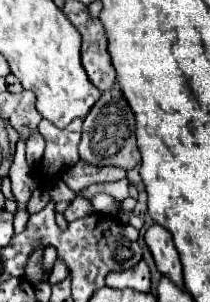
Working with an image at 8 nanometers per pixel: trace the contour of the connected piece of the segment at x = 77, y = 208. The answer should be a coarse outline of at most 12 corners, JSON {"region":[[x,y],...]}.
{"region":[[76,197],[62,213],[68,223],[90,215],[94,209],[88,199]]}

